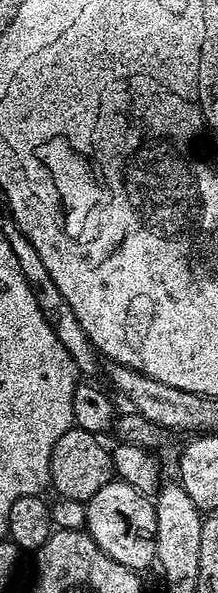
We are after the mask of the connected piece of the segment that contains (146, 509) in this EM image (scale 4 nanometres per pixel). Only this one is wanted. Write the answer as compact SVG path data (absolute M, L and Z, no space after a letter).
M112 479L86 502L86 532L117 563L136 571L144 571L156 560L155 540L157 539L157 515L152 498L146 493L129 487L129 483Z

